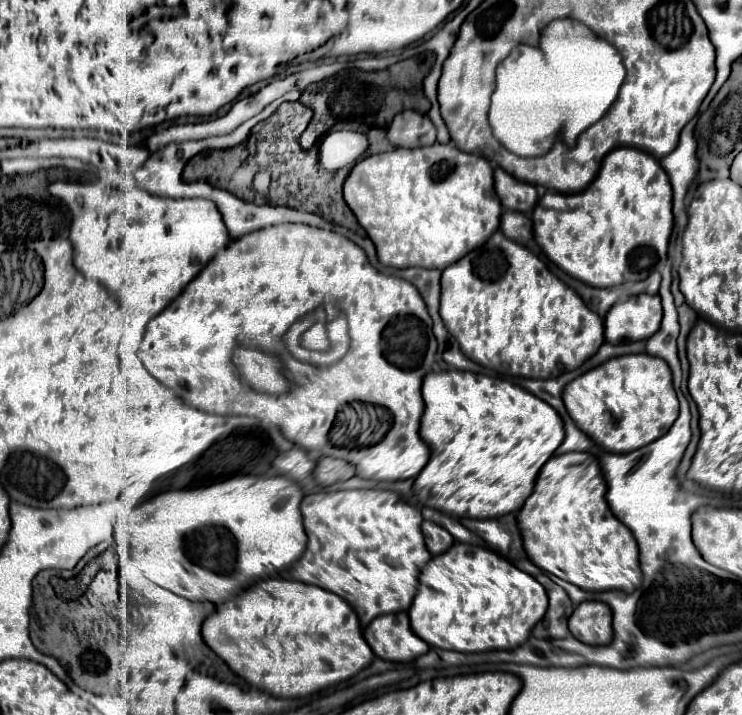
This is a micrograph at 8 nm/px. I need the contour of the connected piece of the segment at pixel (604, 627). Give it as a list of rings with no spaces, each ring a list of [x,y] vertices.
[[[584,601],[568,619],[570,633],[586,645],[608,645],[612,641],[612,613],[606,603]]]

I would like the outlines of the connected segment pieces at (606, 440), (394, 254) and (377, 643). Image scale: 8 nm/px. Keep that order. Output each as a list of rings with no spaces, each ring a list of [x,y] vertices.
[[[648,353],[622,355],[586,371],[562,391],[568,415],[596,445],[610,453],[628,453],[662,437],[678,417],[678,399],[666,361]]]
[[[434,143],[418,149],[392,149],[358,161],[344,183],[344,199],[358,223],[366,229],[376,245],[378,259],[392,267],[428,267],[442,269],[462,259],[462,255],[482,247],[498,231],[502,205],[494,195],[492,167],[482,155],[464,153],[452,145]]]
[[[406,613],[380,615],[364,629],[364,639],[376,657],[392,663],[414,661],[430,649],[410,631]]]

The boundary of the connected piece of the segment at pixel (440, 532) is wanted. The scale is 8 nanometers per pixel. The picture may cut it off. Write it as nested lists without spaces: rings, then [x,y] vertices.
[[[424,521],[422,523],[422,533],[424,533],[426,547],[428,547],[428,551],[432,555],[440,555],[442,551],[446,551],[454,543],[454,537],[446,529],[438,527],[432,521]]]

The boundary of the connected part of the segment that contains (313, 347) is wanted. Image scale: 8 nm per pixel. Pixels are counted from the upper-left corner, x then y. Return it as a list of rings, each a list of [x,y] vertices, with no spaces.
[[[324,319],[316,321],[316,323],[310,327],[310,333],[306,333],[306,337],[302,337],[302,347],[310,349],[310,351],[324,351],[324,349],[326,349],[324,325],[326,325]]]

